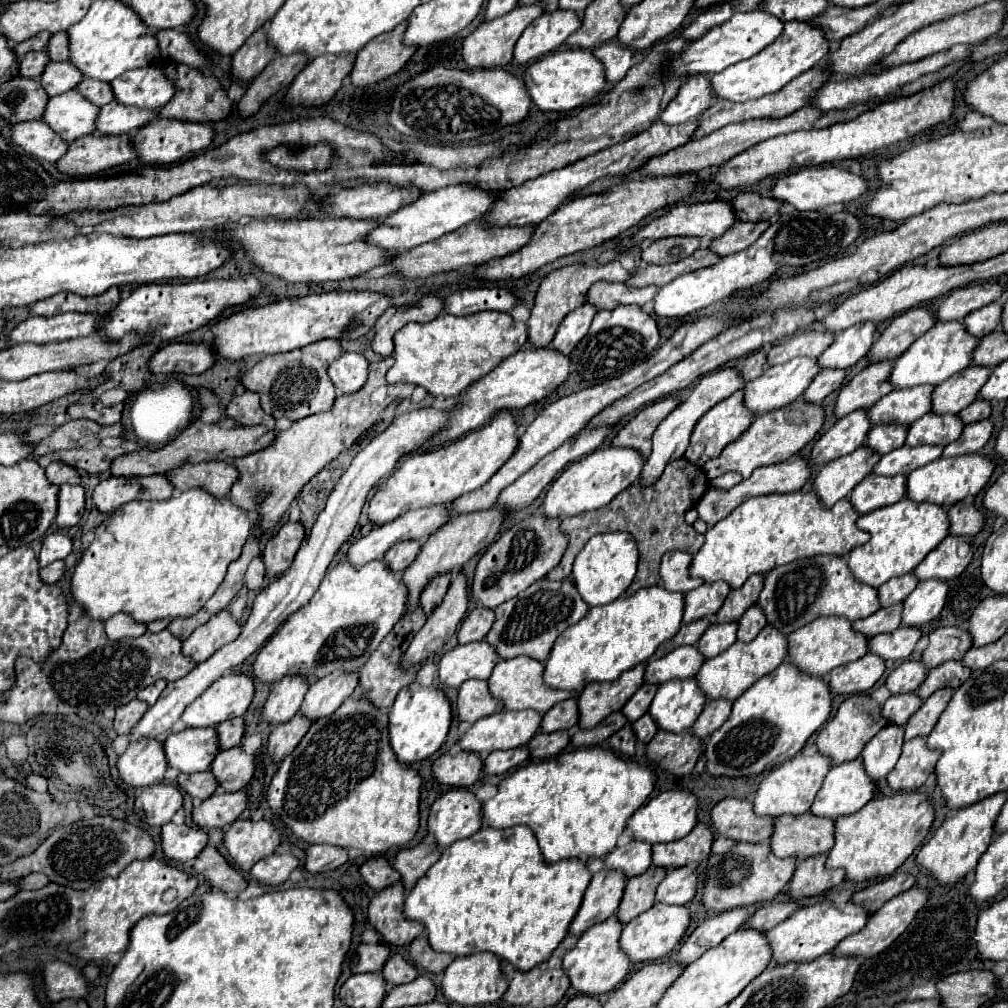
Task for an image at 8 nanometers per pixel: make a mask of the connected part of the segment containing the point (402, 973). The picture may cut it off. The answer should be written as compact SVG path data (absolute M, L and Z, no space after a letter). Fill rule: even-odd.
M392 954L386 964L382 966L382 976L388 982L388 986L398 986L398 984L408 984L414 978L418 978L418 970L408 964L400 954Z

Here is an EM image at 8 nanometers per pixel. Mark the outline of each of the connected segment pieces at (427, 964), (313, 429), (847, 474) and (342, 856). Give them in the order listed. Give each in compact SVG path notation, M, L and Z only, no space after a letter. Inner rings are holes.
M418 936L412 944L410 944L410 960L414 962L414 966L422 972L430 972L430 974L438 974L442 972L452 960L454 956L448 956L448 954L438 954L434 952L428 942L426 942L426 936Z
M382 358L380 362L372 362L364 388L360 388L354 394L338 396L334 406L328 412L320 412L320 414L312 414L312 416L296 420L290 430L278 432L272 446L234 462L240 470L240 478L232 486L228 498L232 500L232 504L240 506L242 510L250 512L256 518L254 526L258 532L262 534L272 532L276 524L280 522L282 514L288 510L288 506L296 498L296 494L300 492L300 488L308 484L312 476L316 476L342 450L350 448L354 440L378 420L380 412L390 402L412 396L416 388L414 384L388 384L386 382L386 372L392 364L394 364L392 358ZM258 494L266 494L264 502L260 504L256 504Z
M860 446L856 452L822 466L812 482L812 490L820 504L824 508L832 508L838 500L848 498L852 488L872 472L878 460L878 454L872 454L868 448Z
M318 844L318 846L310 846L306 850L304 870L312 872L312 874L328 872L328 870L334 870L334 868L342 866L346 860L348 860L348 850L336 848L336 846Z

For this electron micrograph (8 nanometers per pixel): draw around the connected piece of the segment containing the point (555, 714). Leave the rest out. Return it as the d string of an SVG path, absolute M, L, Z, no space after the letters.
M568 698L556 706L552 706L540 722L542 732L556 732L556 730L568 730L578 722L578 708L576 700Z

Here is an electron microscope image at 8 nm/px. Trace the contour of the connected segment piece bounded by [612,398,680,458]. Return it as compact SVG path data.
M664 398L642 408L628 424L624 424L612 438L614 448L638 450L644 458L650 456L650 438L656 426L680 404L678 398Z

